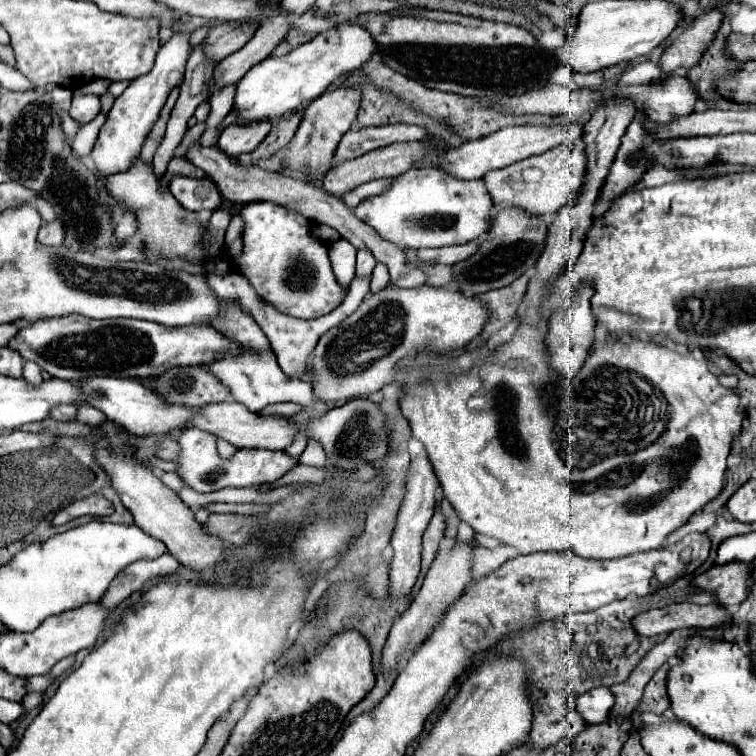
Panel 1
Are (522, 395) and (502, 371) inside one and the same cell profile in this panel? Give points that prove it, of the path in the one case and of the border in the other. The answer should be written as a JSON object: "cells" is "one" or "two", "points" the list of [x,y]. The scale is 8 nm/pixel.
{"cells":"one","points":[[521,389]]}

